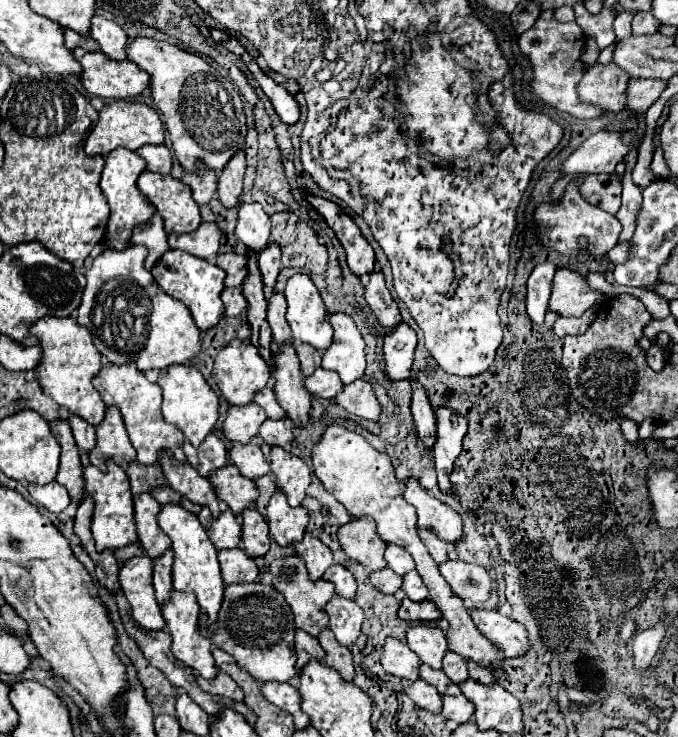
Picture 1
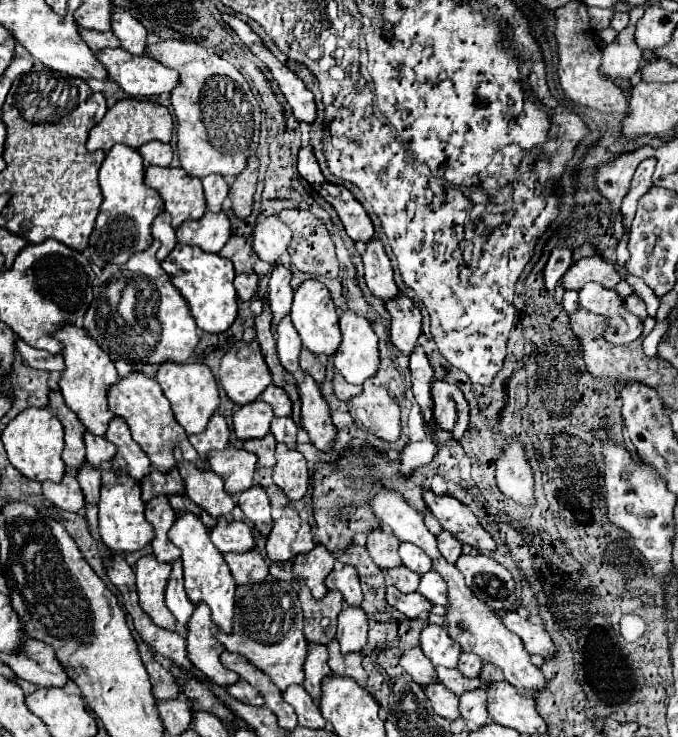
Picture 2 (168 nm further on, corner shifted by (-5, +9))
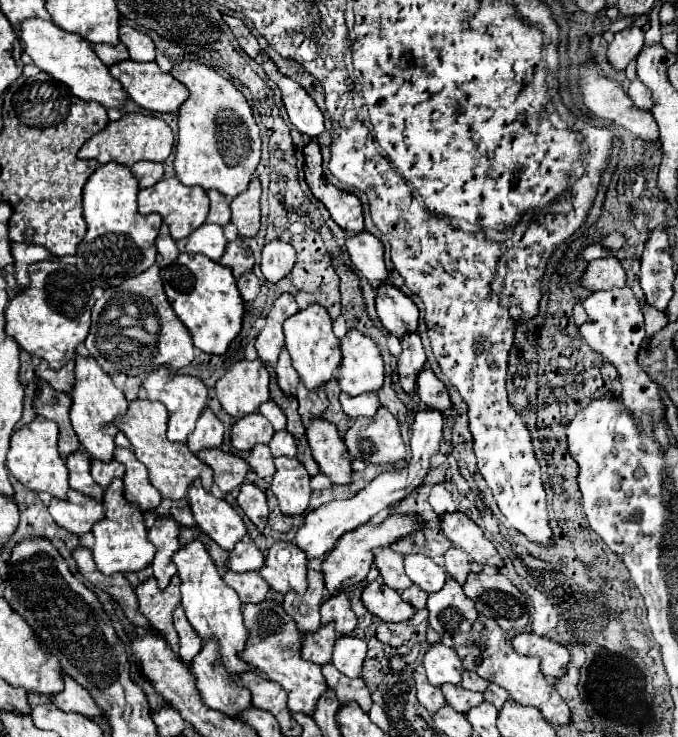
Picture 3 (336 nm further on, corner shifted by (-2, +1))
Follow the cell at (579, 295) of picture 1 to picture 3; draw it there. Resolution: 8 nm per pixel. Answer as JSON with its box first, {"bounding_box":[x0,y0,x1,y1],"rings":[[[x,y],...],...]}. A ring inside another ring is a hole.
{"bounding_box":[580,257,626,291],"rings":[[[604,257],[604,259],[594,259],[586,265],[580,285],[588,291],[606,291],[614,287],[624,287],[626,285],[626,273],[616,257]]]}

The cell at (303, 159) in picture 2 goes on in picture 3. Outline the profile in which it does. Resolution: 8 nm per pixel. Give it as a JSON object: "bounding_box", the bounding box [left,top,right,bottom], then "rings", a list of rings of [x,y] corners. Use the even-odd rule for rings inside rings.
{"bounding_box":[304,139,362,233],"rings":[[[316,139],[304,147],[304,179],[318,201],[324,203],[332,219],[348,233],[362,233],[362,205],[354,193],[330,185],[322,175],[322,155]]]}

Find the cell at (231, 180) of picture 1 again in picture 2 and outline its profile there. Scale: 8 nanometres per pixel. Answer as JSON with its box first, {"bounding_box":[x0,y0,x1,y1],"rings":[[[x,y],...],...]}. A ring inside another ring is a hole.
{"bounding_box":[229,157,259,219],"rings":[[[251,157],[245,171],[241,175],[237,175],[237,179],[231,185],[229,197],[233,201],[233,213],[241,219],[249,217],[253,211],[253,195],[255,195],[255,187],[257,187],[257,169],[259,169],[259,161],[257,157]]]}

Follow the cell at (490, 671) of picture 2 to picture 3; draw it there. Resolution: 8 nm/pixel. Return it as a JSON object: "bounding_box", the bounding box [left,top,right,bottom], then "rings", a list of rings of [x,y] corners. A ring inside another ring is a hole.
{"bounding_box":[484,683,510,709],"rings":[[[490,683],[488,689],[484,691],[484,699],[486,699],[488,703],[492,703],[496,709],[500,709],[500,707],[506,703],[506,699],[510,699],[510,695],[506,693],[506,689]]]}

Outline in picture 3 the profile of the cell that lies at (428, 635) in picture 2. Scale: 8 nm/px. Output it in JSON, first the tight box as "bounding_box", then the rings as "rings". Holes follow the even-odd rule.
{"bounding_box":[424,643,462,687],"rings":[[[434,643],[424,655],[424,671],[432,685],[440,687],[442,683],[460,683],[462,661],[452,647]]]}

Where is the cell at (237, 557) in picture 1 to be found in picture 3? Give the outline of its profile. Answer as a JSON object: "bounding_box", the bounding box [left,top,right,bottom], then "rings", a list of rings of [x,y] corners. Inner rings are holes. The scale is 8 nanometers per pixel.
{"bounding_box":[224,571,268,603],"rings":[[[226,571],[224,581],[238,593],[242,603],[260,603],[266,599],[268,583],[260,577],[258,571],[246,571],[246,573]]]}

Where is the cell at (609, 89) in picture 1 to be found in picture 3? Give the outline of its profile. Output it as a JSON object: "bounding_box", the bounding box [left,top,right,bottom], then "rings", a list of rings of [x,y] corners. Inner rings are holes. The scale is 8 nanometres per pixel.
{"bounding_box":[608,27,644,71],"rings":[[[628,27],[616,33],[614,41],[608,45],[608,63],[616,71],[624,71],[630,61],[636,59],[644,45],[644,31],[640,27]]]}

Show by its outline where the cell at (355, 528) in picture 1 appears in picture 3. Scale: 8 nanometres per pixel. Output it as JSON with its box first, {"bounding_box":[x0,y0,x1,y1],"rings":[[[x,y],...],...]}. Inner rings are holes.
{"bounding_box":[374,547,410,591],"rings":[[[376,547],[374,549],[374,565],[378,567],[384,583],[396,591],[410,587],[410,579],[404,573],[402,555],[392,551],[390,547]]]}

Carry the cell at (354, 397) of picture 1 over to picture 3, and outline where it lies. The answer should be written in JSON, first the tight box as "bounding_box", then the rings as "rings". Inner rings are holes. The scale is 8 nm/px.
{"bounding_box":[344,407,406,463],"rings":[[[380,407],[374,417],[358,417],[344,435],[344,443],[352,457],[360,457],[366,463],[392,463],[406,457],[398,421],[386,407]]]}

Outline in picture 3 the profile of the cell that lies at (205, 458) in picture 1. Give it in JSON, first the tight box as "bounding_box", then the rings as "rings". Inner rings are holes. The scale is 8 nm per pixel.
{"bounding_box":[186,409,224,453],"rings":[[[206,409],[198,419],[196,429],[188,437],[186,445],[192,453],[198,453],[202,449],[218,449],[222,445],[222,435],[224,435],[222,421],[210,409]]]}

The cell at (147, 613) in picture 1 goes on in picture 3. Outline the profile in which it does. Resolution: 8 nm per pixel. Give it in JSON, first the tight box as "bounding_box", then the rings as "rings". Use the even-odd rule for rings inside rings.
{"bounding_box":[136,575,180,651],"rings":[[[174,575],[170,579],[170,585],[166,589],[160,589],[154,577],[150,577],[136,587],[136,597],[140,613],[158,633],[162,633],[168,645],[178,651],[178,633],[172,625],[172,611],[180,603],[180,579]]]}

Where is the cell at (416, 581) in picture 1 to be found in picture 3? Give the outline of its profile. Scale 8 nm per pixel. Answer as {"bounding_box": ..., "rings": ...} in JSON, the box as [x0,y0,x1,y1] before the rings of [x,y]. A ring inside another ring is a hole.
{"bounding_box":[426,579,478,635],"rings":[[[448,579],[440,591],[428,595],[426,609],[430,611],[430,627],[438,633],[452,635],[466,633],[478,615],[474,603],[462,593],[462,587],[454,579]]]}

